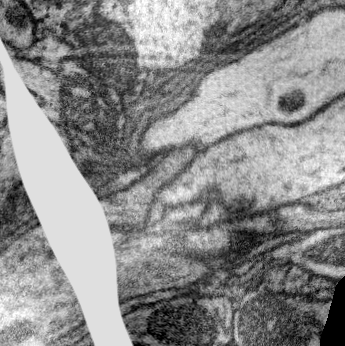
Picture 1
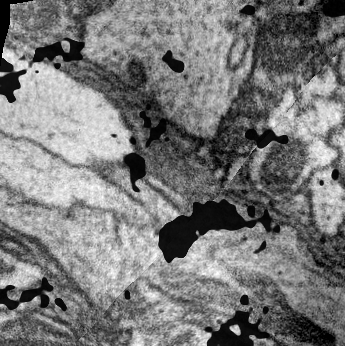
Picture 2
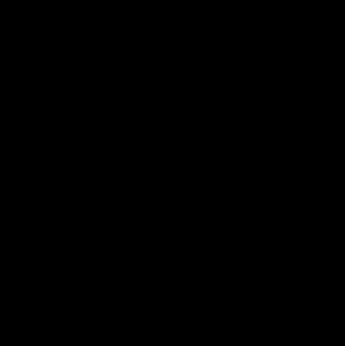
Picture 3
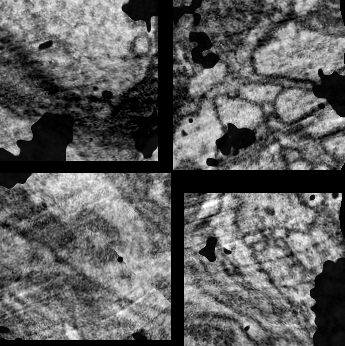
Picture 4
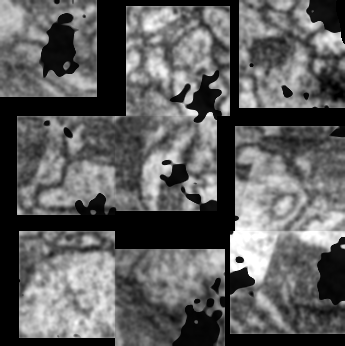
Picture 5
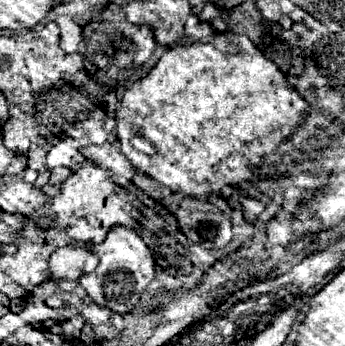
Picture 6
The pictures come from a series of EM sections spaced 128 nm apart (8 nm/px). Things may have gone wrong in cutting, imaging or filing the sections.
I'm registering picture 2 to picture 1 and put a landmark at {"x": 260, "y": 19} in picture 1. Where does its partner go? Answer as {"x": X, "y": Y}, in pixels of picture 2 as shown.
{"x": 98, "y": 56}

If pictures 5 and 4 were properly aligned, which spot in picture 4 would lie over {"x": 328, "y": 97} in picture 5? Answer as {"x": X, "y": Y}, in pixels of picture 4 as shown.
{"x": 298, "y": 207}

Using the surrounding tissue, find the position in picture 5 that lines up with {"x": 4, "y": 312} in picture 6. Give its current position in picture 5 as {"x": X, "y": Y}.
{"x": 206, "y": 30}

